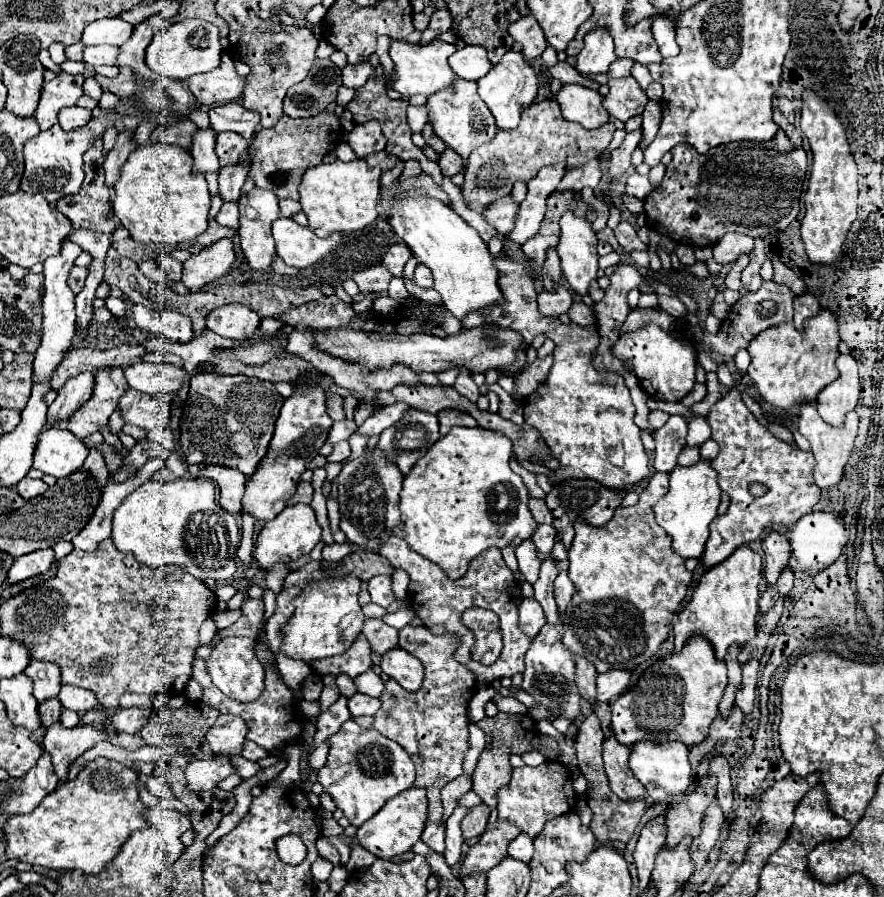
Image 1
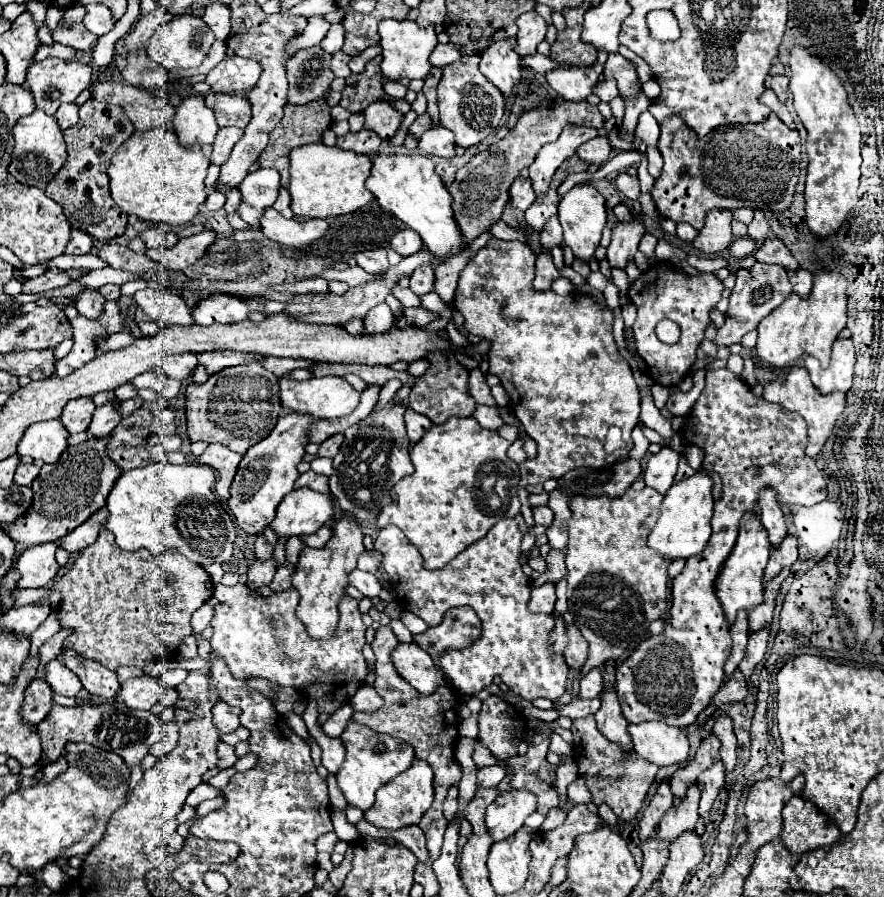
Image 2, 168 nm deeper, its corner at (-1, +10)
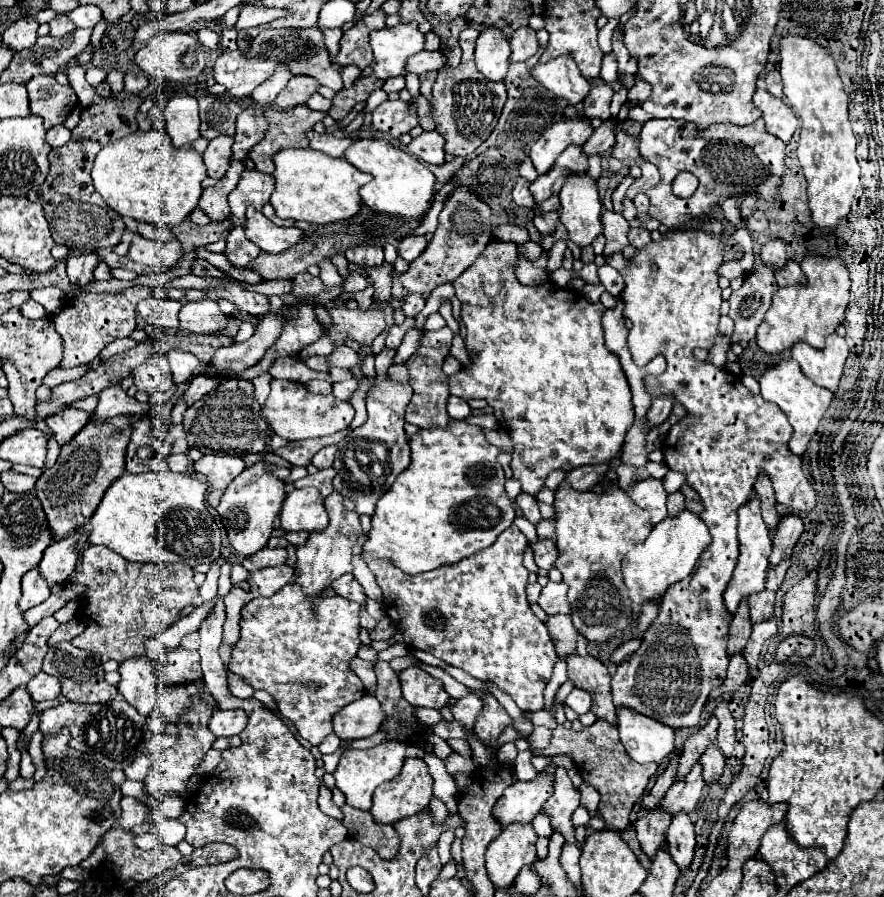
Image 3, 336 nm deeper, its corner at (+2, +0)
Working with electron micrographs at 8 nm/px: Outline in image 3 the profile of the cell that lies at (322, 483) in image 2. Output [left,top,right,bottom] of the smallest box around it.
[294,469,336,499]

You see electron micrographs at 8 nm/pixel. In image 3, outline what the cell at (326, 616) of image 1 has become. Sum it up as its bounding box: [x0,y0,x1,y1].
[294,491,362,599]

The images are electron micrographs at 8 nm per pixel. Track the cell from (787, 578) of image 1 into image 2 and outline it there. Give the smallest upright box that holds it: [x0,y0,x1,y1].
[765,535,797,579]

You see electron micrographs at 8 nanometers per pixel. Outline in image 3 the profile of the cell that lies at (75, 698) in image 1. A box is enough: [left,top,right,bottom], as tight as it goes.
[28,673,62,701]

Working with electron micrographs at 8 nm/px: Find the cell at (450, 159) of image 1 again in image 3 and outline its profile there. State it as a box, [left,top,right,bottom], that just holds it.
[406,131,444,165]

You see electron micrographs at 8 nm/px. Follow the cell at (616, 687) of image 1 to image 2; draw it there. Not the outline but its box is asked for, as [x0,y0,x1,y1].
[579,667,603,699]

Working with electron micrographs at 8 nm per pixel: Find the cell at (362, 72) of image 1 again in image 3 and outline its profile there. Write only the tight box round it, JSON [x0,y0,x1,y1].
[214,29,342,97]

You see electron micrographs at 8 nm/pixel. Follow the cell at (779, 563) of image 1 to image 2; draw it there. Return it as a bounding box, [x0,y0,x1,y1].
[759,487,787,547]

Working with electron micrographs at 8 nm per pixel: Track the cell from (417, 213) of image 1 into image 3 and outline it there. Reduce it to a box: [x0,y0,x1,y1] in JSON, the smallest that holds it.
[344,139,436,221]

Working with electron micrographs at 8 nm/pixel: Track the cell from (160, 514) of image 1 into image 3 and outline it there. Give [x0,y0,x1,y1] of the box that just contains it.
[88,471,222,567]

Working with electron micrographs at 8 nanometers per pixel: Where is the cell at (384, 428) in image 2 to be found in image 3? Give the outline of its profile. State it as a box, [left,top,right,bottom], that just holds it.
[332,379,412,515]

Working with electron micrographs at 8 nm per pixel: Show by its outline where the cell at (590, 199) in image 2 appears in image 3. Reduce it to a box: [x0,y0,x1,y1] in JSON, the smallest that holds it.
[560,175,602,249]

